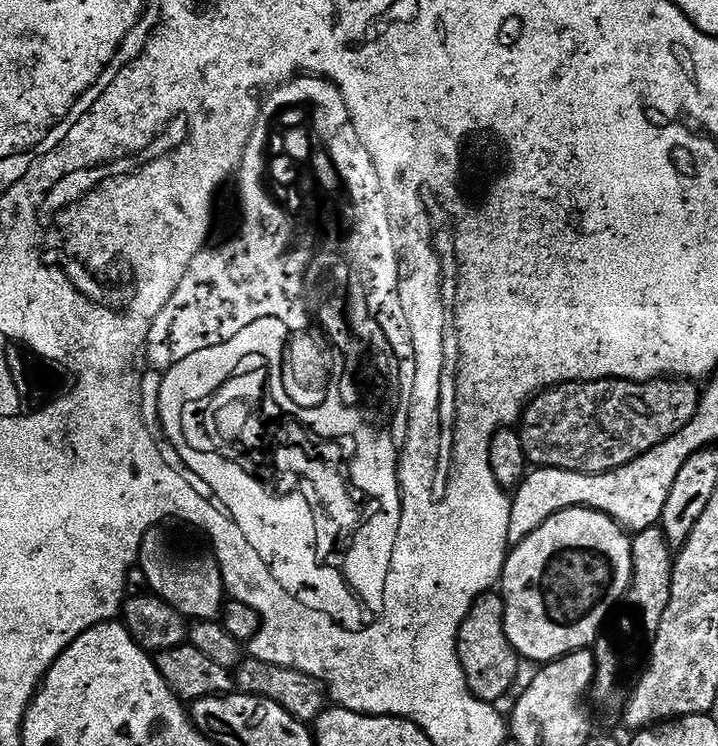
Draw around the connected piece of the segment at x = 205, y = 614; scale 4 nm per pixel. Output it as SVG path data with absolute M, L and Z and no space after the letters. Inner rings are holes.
M155 527L144 535L138 561L138 567L145 571L151 595L170 602L170 606L189 621L217 619L226 603L226 589L215 555L187 556L171 548L160 531L159 527Z

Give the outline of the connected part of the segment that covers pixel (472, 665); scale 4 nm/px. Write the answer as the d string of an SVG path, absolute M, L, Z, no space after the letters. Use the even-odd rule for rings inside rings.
M499 591L484 592L472 603L456 639L458 662L466 682L475 696L488 704L496 704L516 684L522 657L514 650L504 625L504 598Z

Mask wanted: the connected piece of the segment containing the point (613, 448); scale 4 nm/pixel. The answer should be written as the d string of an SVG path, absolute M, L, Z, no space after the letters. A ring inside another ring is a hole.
M657 378L643 382L611 379L558 383L553 388L537 392L528 401L518 425L522 450L529 465L536 468L557 468L598 475L626 466L659 443L666 442L690 422L698 410L702 393L701 389L696 387L697 385L687 378Z

